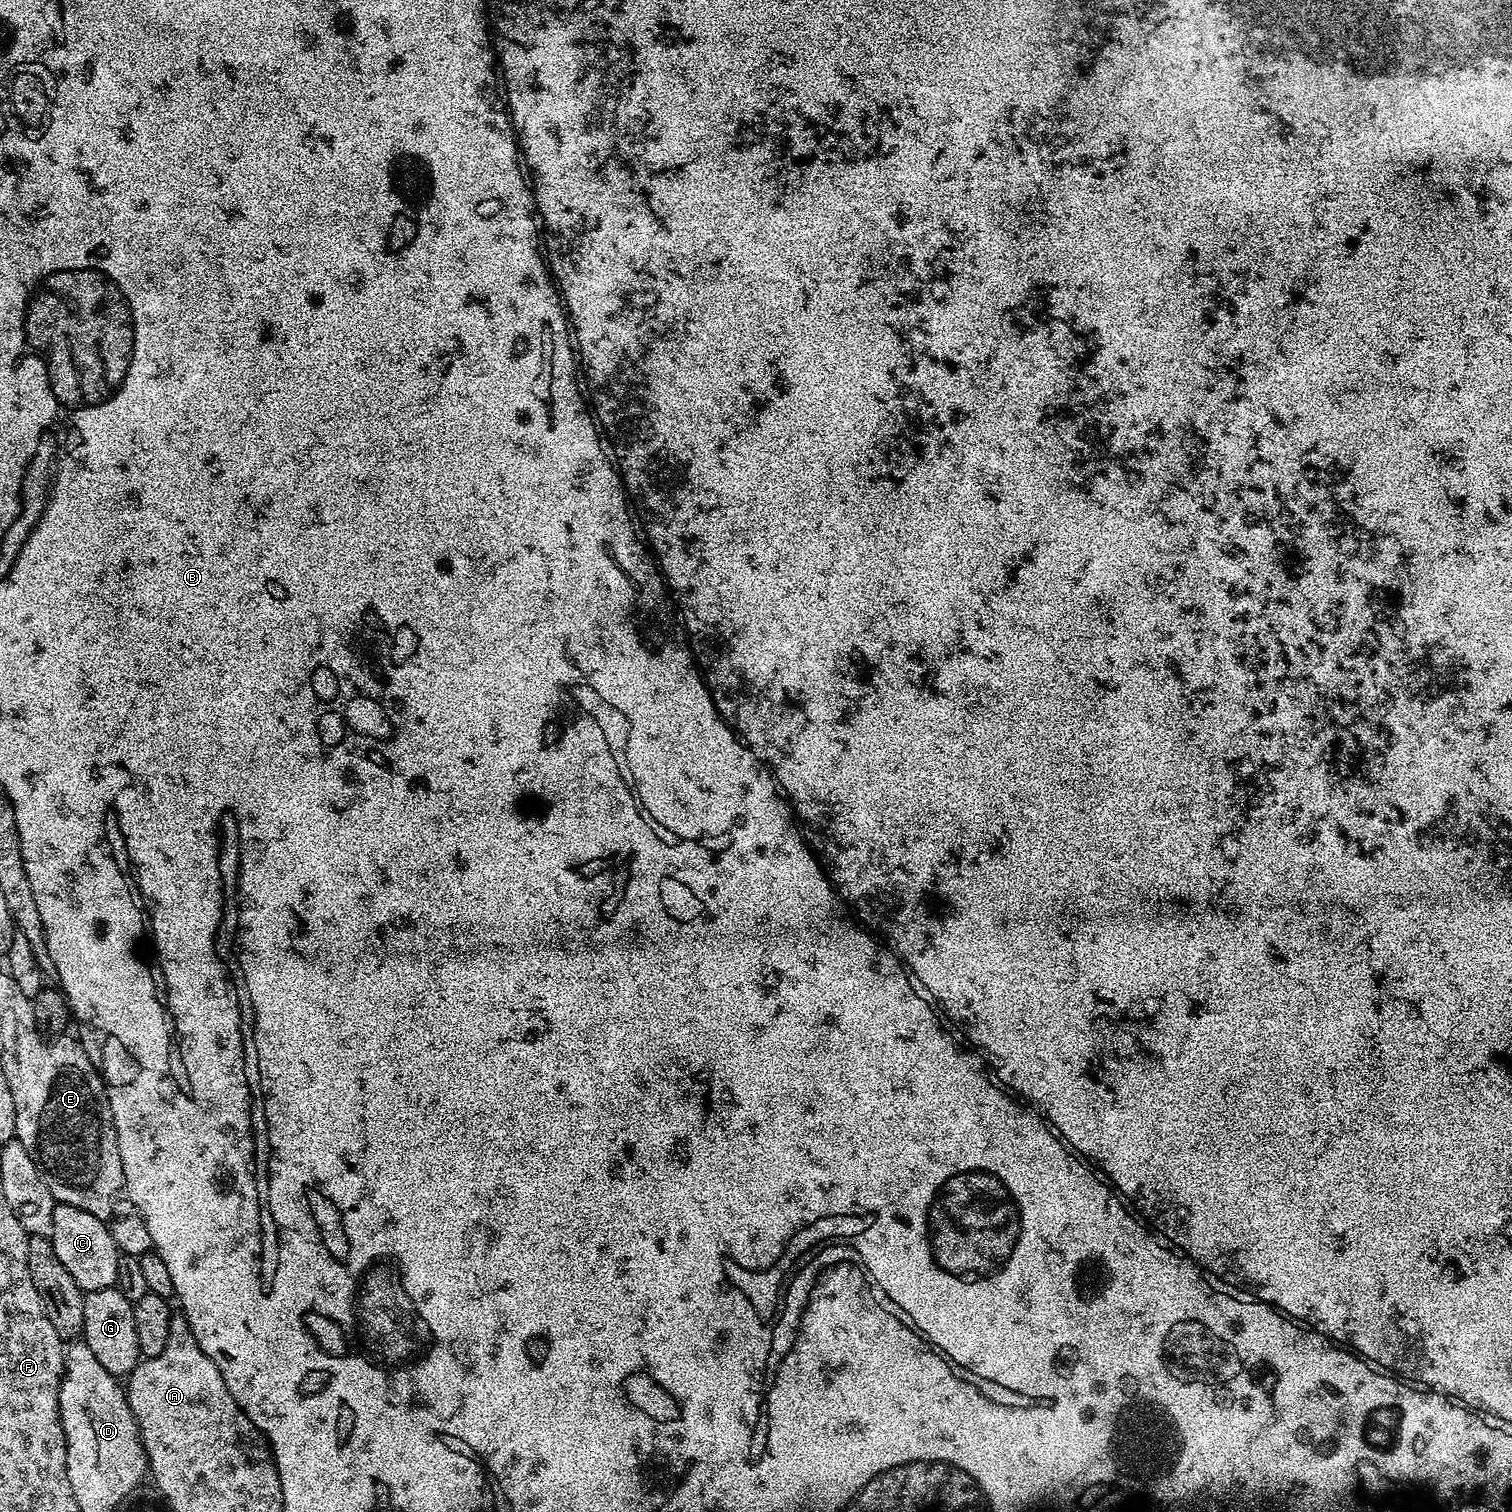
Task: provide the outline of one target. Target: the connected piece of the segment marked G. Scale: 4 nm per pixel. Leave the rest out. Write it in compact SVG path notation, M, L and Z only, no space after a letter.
M115 1286L106 1290L86 1292L82 1302L82 1326L84 1327L82 1342L86 1346L90 1346L91 1352L94 1353L94 1358L98 1358L98 1363L111 1376L117 1378L124 1378L131 1374L142 1359L140 1347L138 1346L138 1333L134 1331L134 1310L132 1306L133 1301L128 1300L126 1294L122 1294L122 1290Z

